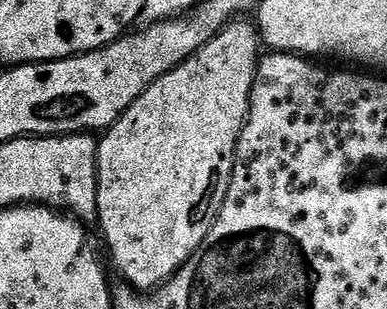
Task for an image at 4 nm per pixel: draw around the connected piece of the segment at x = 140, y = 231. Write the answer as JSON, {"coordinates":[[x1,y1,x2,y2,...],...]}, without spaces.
{"coordinates":[[235,19,231,21,211,41,204,43,204,47,200,47,200,51,196,51,184,63,180,63,172,71,168,71,163,77,156,79,156,83,152,83,152,87,143,91,134,100,132,107,128,107,128,111,122,113,118,122,101,134,98,142,98,216,96,219,98,223,102,223,102,231,106,235,106,245,110,248,110,257,114,260,115,267,122,272,121,280,134,289,153,291,159,285,163,285,168,278,176,275,176,271,180,271,180,267,184,267,184,263,188,263,188,259,198,250,200,243,204,243,208,231,212,231,212,227,224,207,224,199,228,195,236,159,236,147,242,134,242,128,246,126,246,116,250,113,250,96,260,60,258,45,260,49,260,34,253,20]]}

